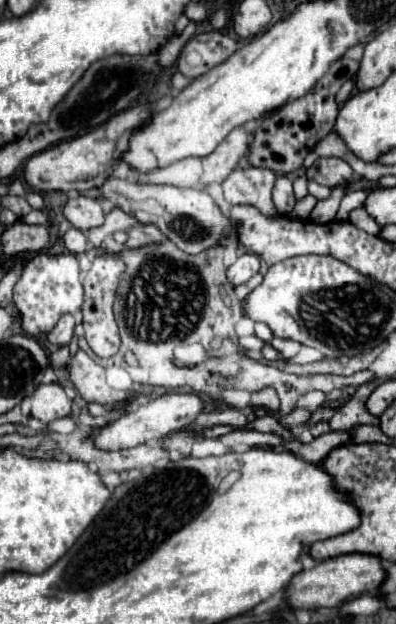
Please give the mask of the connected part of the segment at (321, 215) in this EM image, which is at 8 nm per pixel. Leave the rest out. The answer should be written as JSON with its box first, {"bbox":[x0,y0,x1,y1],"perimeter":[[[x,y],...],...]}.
{"bbox":[309,183,349,221],"perimeter":[[[341,183],[337,187],[333,187],[333,193],[329,199],[323,199],[315,205],[315,209],[311,211],[309,217],[315,217],[315,221],[333,221],[335,219],[335,213],[339,209],[339,203],[347,191],[347,185],[349,183]]]}

